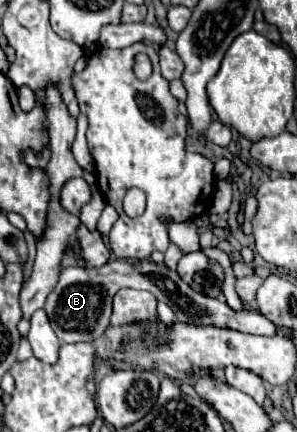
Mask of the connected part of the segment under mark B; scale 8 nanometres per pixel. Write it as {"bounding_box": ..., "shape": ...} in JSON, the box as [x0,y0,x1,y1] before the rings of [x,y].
{"bounding_box":[45,259,277,343],"shape":[[[113,259],[99,269],[81,269],[81,267],[67,267],[61,271],[55,289],[49,293],[45,311],[49,315],[51,327],[55,335],[63,343],[91,343],[103,337],[105,329],[109,327],[111,317],[111,301],[115,293],[123,287],[151,291],[159,301],[167,303],[179,321],[189,325],[219,325],[225,329],[235,329],[241,333],[251,335],[275,335],[277,327],[263,317],[255,309],[241,309],[233,311],[223,299],[203,297],[195,293],[179,275],[171,271],[165,263],[157,265],[151,259]]]}

